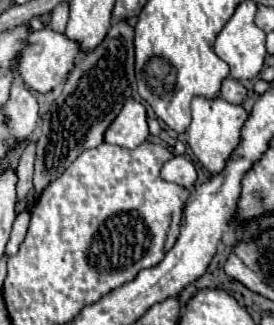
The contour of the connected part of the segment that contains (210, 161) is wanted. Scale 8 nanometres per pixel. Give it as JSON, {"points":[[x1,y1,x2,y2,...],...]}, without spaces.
{"points":[[194,98,192,100,192,124,186,130,186,140,198,158,198,162,212,174,220,174,224,170,230,154,240,144,240,130,244,122,248,120,248,112,242,106,224,102,224,98,206,100,206,98]]}

